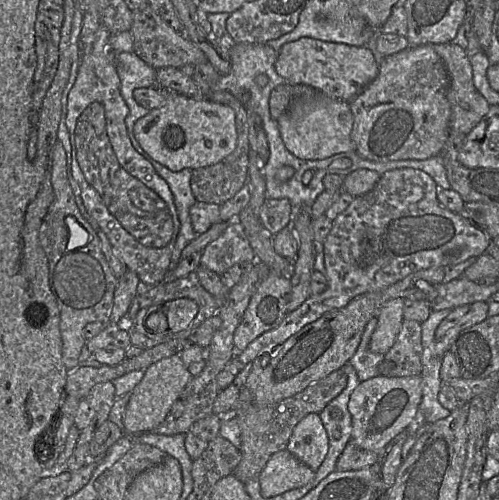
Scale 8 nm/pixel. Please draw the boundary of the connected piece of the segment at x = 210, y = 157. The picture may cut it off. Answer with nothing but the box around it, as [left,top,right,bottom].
[134,92,237,172]

